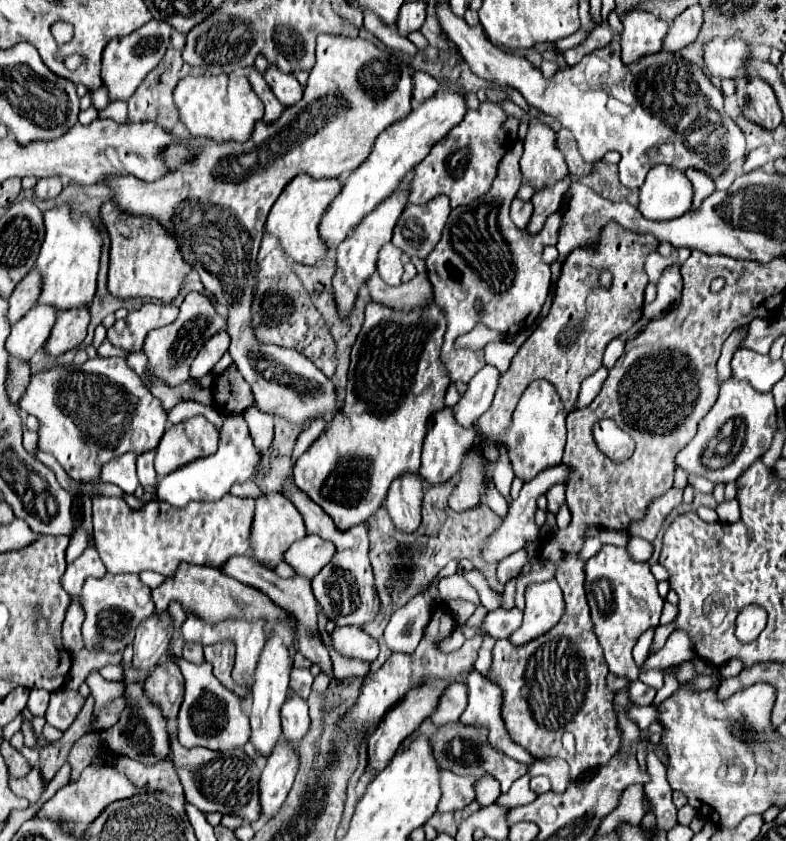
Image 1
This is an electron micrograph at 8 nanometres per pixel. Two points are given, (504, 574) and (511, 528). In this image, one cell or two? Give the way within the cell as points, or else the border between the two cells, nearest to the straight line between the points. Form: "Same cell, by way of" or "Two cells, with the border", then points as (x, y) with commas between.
Two cells, with the border (497, 564), (500, 563), (502, 559), (509, 557), (512, 553), (517, 553), (518, 551), (520, 551), (520, 549), (524, 548)

